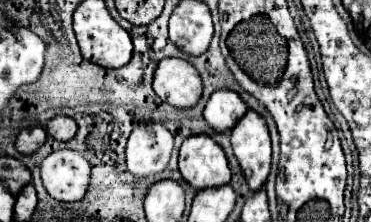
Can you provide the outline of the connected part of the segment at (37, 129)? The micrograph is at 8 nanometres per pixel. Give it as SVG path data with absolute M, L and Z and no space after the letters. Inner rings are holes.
M36 124L36 126L26 128L26 130L22 130L18 134L18 138L16 138L16 150L22 152L22 154L32 154L44 142L46 142L46 130L40 124Z

